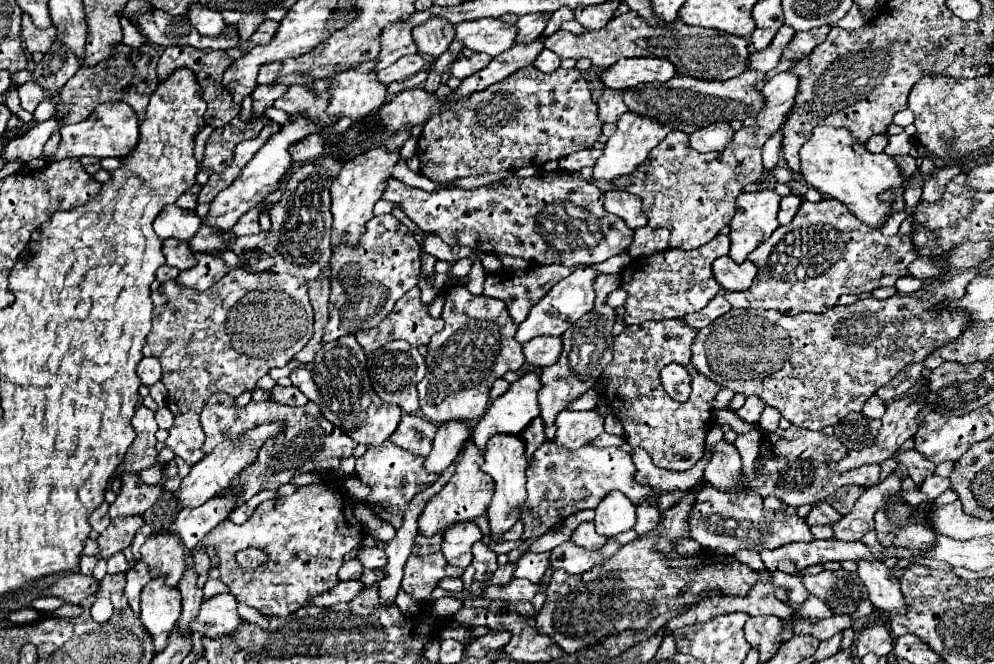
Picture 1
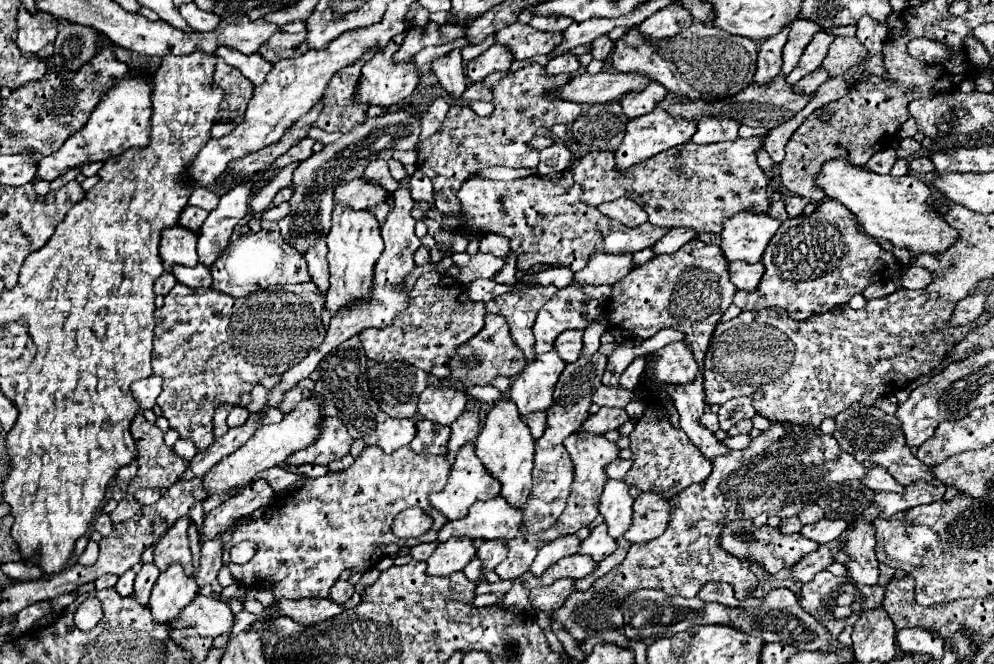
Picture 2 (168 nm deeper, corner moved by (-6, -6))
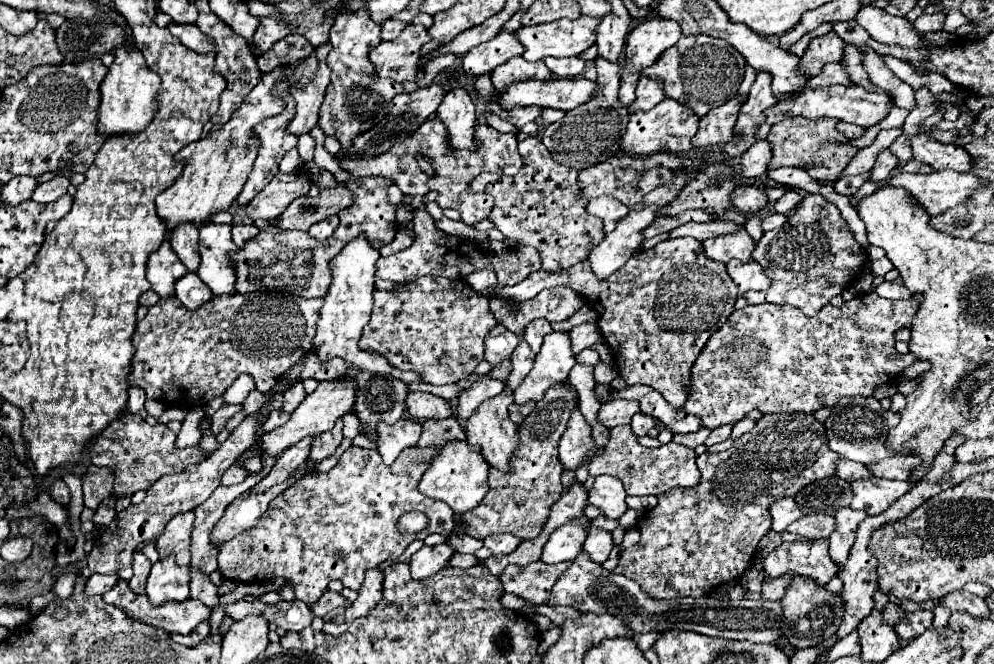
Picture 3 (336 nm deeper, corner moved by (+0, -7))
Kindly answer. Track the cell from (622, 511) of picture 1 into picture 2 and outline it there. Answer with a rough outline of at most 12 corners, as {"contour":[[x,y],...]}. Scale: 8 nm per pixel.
{"contour":[[609,480],[599,512],[609,536],[633,524],[633,498],[623,480]]}

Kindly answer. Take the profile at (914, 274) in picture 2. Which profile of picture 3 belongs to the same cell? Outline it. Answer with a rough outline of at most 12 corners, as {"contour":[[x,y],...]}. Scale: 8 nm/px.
{"contour":[[883,281],[875,293],[885,299],[907,299],[901,281]]}

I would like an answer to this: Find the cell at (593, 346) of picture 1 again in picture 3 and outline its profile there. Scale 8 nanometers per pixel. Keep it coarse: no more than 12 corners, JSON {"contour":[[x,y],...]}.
{"contour":[[553,385],[517,427],[511,471],[465,533],[533,539],[561,497],[557,443],[577,391]]}

